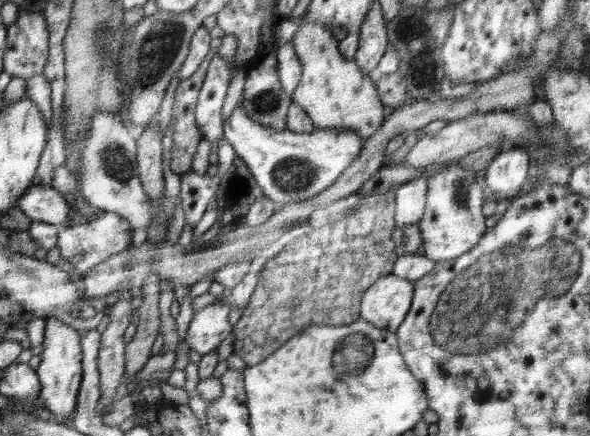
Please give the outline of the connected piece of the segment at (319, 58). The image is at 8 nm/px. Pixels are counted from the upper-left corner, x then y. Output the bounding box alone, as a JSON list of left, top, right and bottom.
[291,22,385,141]

